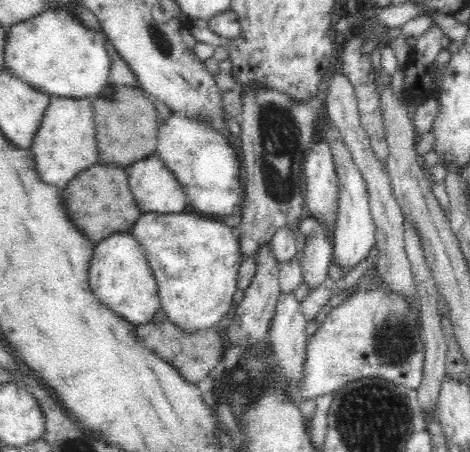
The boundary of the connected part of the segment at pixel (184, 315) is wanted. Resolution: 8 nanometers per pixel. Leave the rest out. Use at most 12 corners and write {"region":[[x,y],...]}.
{"region":[[143,213],[131,230],[161,310],[187,333],[231,308],[232,228]]}

